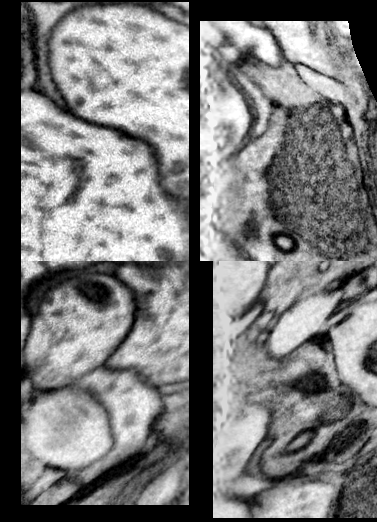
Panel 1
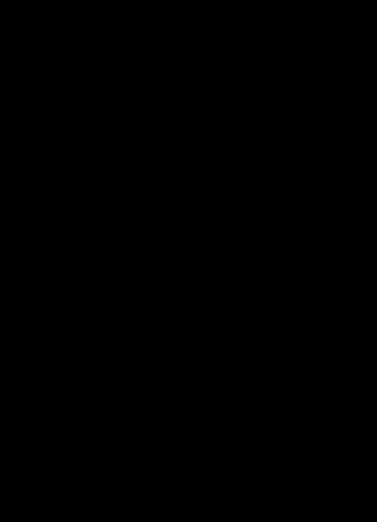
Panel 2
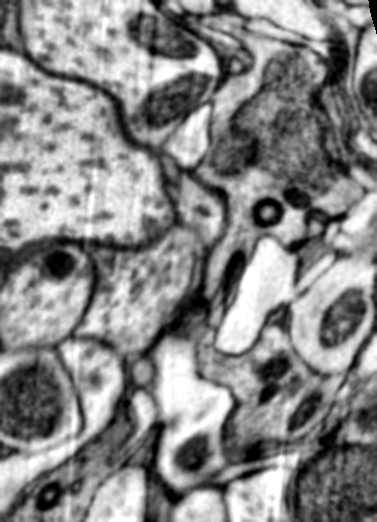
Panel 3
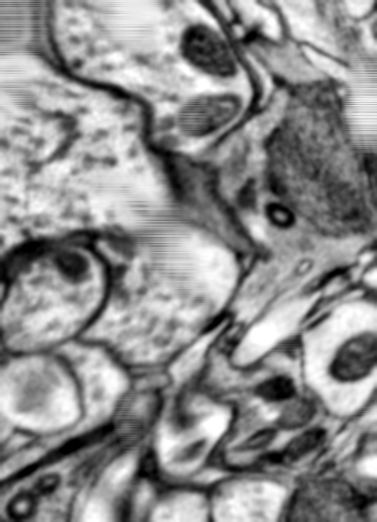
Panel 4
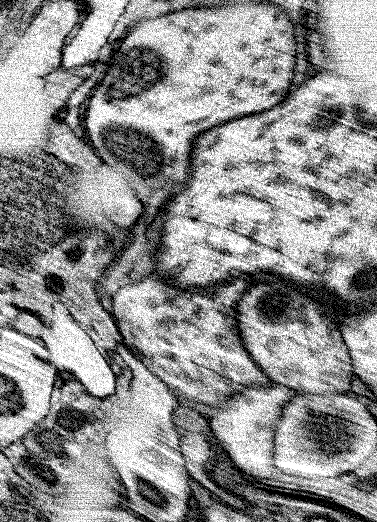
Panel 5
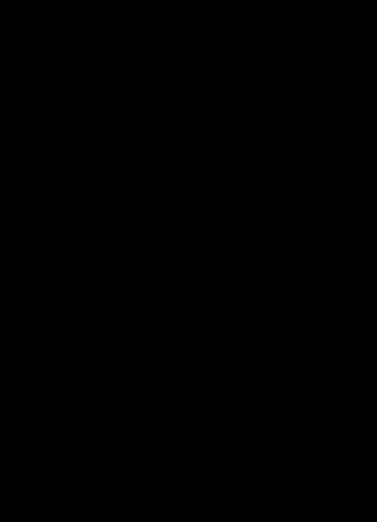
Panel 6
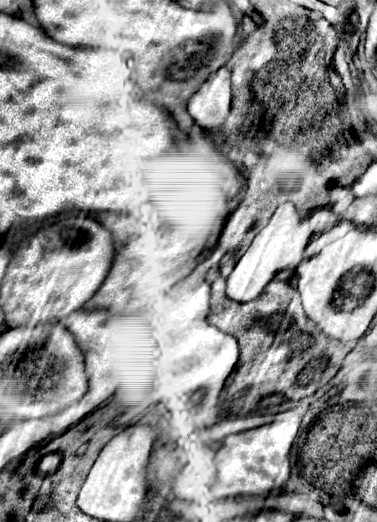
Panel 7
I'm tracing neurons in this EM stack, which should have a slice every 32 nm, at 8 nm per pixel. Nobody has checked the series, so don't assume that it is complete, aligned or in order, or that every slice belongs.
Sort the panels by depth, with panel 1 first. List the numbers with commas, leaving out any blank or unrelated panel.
1, 4, 5, 7, 3

